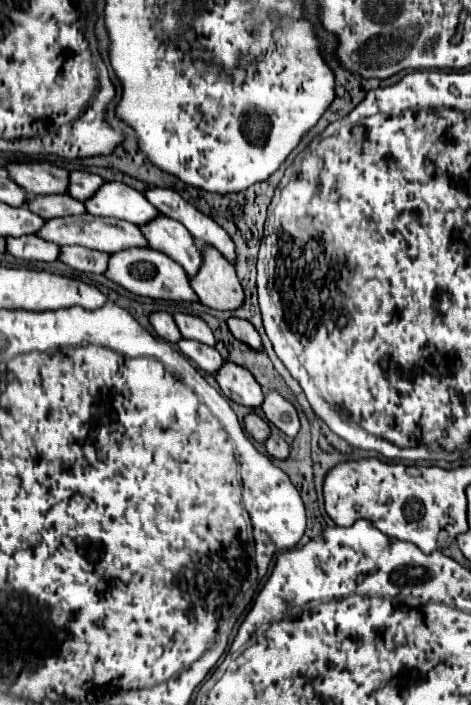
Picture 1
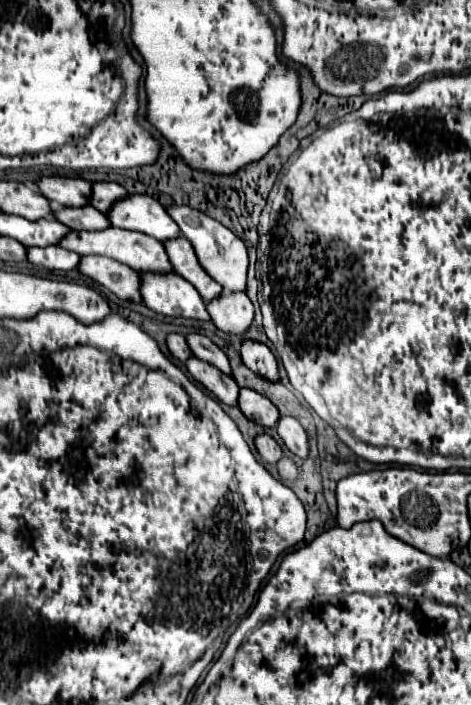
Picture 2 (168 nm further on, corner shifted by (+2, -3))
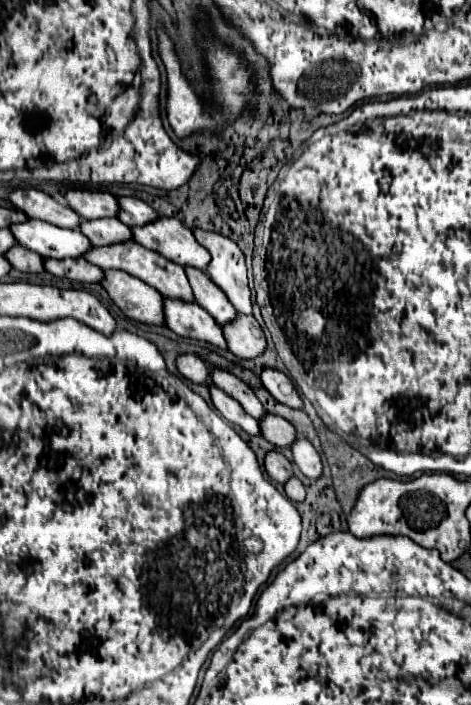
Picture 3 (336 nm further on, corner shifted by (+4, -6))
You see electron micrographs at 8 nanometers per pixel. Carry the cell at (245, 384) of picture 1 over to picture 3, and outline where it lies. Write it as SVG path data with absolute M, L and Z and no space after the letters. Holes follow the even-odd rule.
M266 415L264 423L260 423L260 429L262 437L276 447L290 447L298 437L296 429L286 419L280 419L276 415Z

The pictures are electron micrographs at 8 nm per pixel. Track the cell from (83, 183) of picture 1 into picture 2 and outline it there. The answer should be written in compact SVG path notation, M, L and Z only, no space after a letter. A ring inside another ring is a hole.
M94 182L90 194L90 206L94 206L100 212L106 212L106 208L110 208L110 202L118 200L118 196L124 194L126 190L116 182Z

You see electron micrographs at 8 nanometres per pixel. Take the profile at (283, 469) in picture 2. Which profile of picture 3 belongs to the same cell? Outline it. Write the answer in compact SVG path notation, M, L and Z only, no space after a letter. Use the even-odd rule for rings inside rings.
M292 477L292 479L284 485L284 489L286 489L286 495L288 495L292 501L304 501L304 497L306 497L306 489L304 489L304 485L300 483L298 477Z

